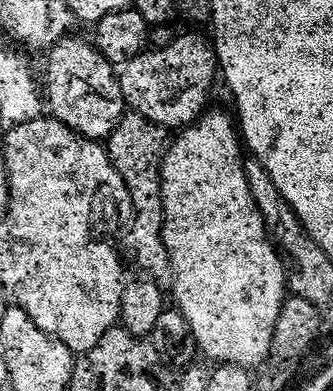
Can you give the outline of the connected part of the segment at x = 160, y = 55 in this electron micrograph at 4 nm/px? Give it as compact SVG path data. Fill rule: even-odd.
M179 32L173 36L167 45L148 47L146 50L129 58L118 69L118 72L119 88L117 87L117 92L121 97L122 103L130 111L141 114L146 120L150 120L156 126L178 130L186 125L195 123L204 111L205 105L203 103L207 100L207 91L211 88L211 79L214 76L216 79L217 76L217 61L208 37L206 40L205 37L198 36L195 32Z

